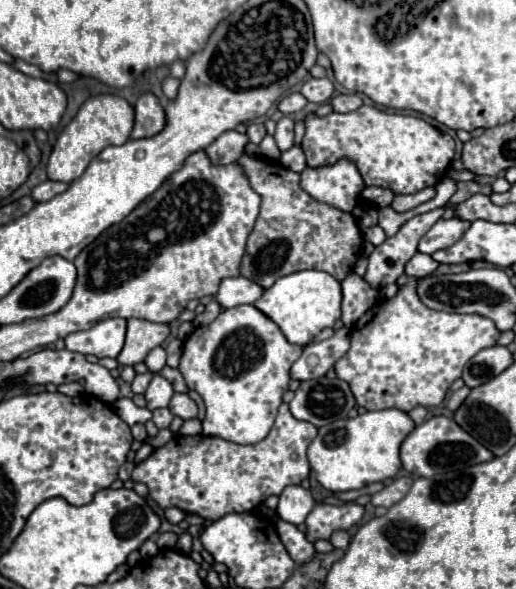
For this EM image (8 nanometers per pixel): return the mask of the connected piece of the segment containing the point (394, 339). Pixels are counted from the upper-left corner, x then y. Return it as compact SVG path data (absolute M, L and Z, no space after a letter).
M407 275L399 277L399 293L393 299L381 301L375 307L371 307L353 327L351 331L351 347L347 355L343 355L335 363L337 377L347 381L351 385L351 391L355 393L357 405L365 407L369 411L377 409L401 409L411 411L417 405L423 407L437 407L445 395L449 385L461 377L461 371L465 363L477 355L485 347L493 347L497 343L499 331L495 329L495 323L481 315L459 315L459 313L443 313L427 309L417 293L415 293L415 281Z

